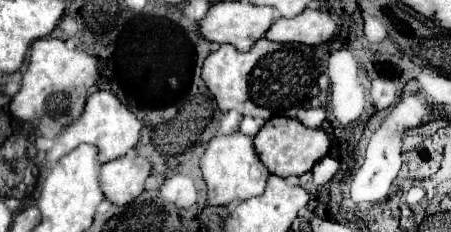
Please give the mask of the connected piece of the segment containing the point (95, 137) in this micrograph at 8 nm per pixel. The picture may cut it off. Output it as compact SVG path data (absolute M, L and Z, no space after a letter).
M96 90L94 94L88 96L86 100L86 108L84 114L80 116L80 120L76 120L74 124L70 124L68 128L64 128L64 132L60 132L60 136L56 138L56 144L48 150L46 160L52 164L56 160L60 160L64 154L68 154L70 150L74 150L80 144L94 144L100 148L100 162L110 162L118 156L124 156L128 150L132 150L142 134L144 122L126 106L118 100L116 94L106 92L106 90Z

